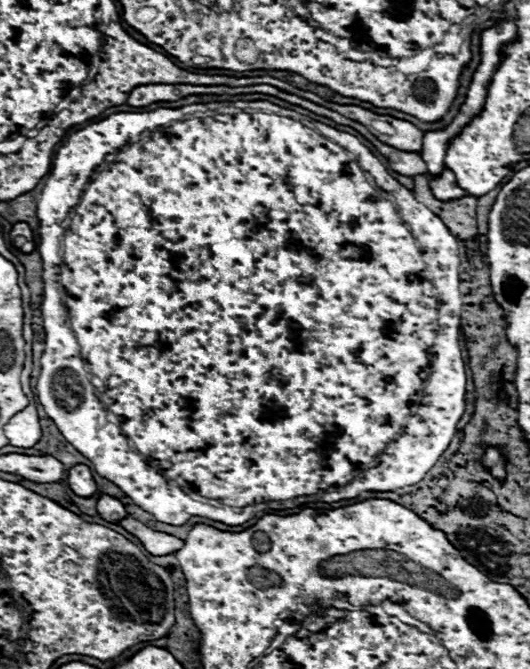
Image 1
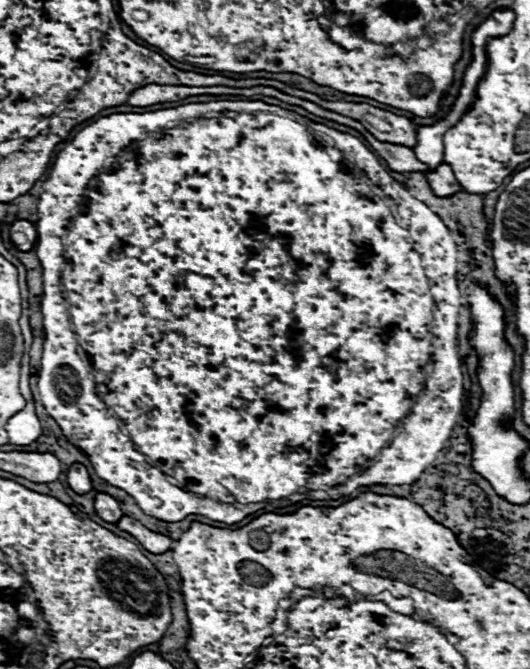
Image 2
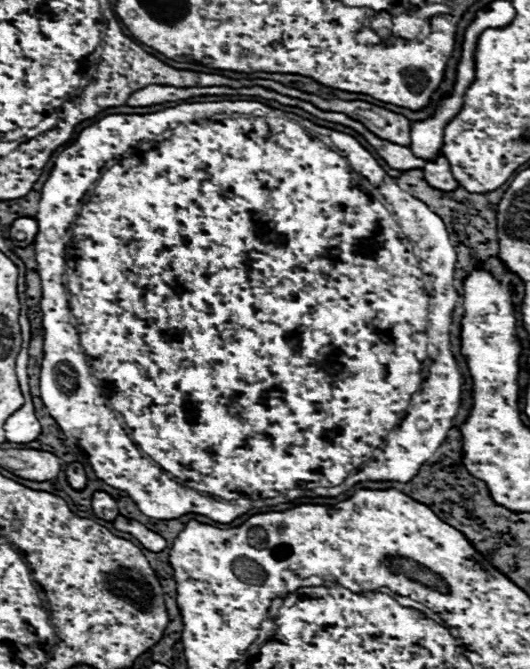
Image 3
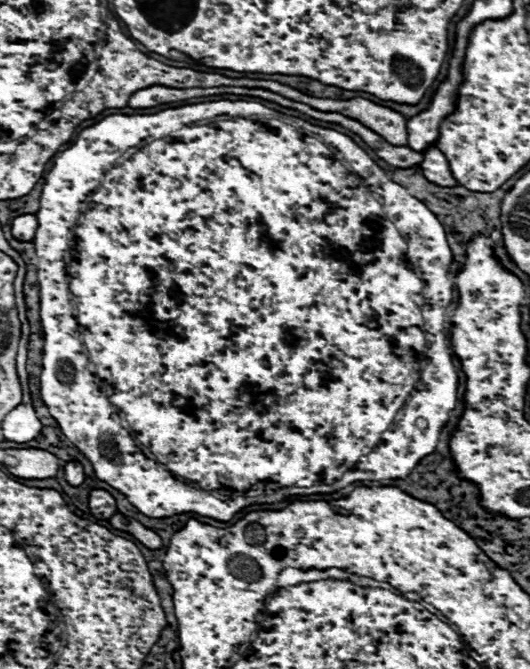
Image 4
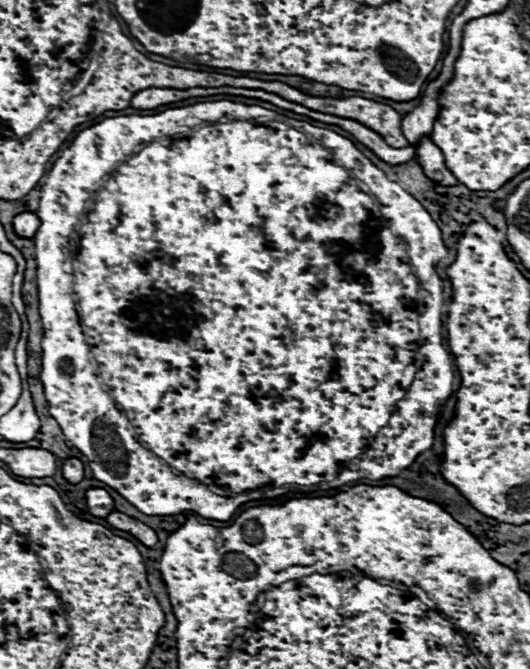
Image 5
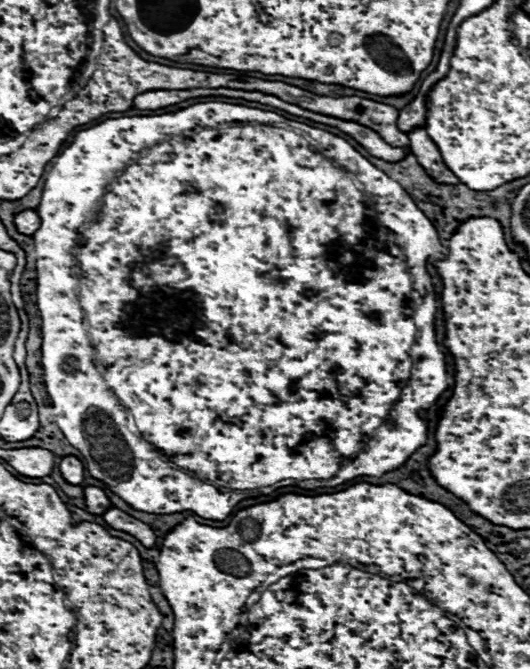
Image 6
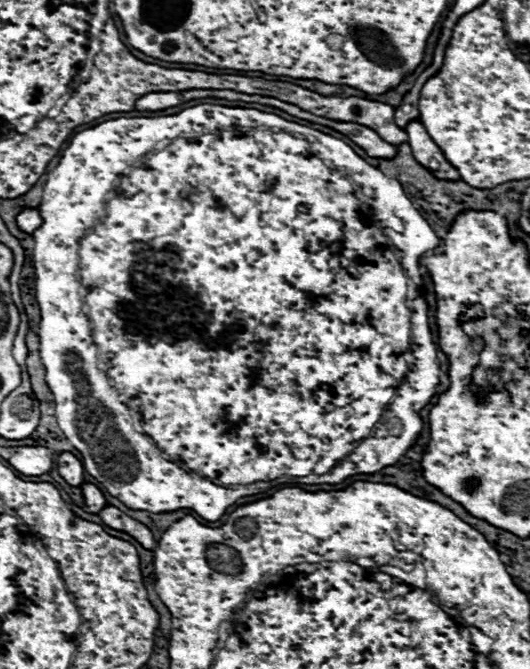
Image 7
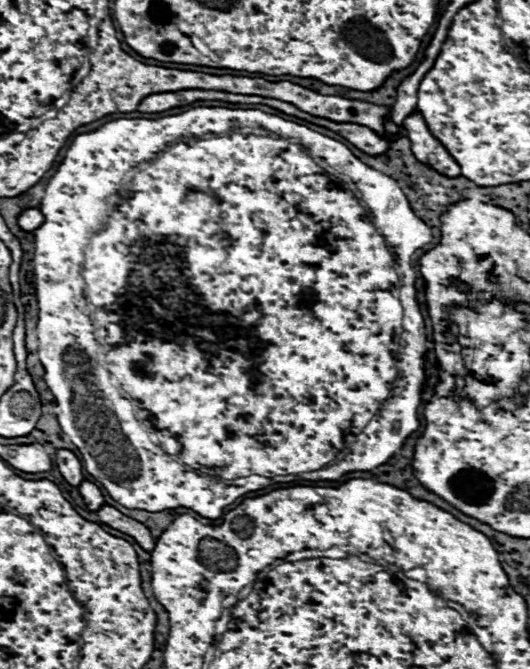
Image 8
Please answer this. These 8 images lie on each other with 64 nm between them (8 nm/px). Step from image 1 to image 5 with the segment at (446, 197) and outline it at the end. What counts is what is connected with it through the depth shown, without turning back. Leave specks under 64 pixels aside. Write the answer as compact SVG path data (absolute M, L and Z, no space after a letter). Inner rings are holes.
M422 138L422 142L416 146L416 152L418 152L418 164L422 166L424 174L430 180L438 182L440 186L456 186L458 184L458 180L446 168L440 148L430 138Z

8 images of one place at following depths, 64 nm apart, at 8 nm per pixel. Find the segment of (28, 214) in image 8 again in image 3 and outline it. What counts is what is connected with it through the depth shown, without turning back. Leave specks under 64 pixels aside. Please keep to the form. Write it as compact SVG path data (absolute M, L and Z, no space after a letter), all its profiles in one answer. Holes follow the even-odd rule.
M18 218L16 222L12 222L10 236L14 238L14 234L16 234L16 232L24 232L24 240L22 240L22 242L14 240L14 242L16 242L16 246L20 246L20 248L30 246L30 244L34 242L34 238L36 238L36 220L34 220L34 218Z

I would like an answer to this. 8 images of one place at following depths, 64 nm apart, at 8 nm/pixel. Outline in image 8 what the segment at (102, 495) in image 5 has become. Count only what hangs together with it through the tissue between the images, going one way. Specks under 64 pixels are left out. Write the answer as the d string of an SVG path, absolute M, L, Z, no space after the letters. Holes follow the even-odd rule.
M84 480L84 482L78 486L78 492L80 492L80 496L84 498L88 510L96 512L98 508L102 508L102 504L104 504L104 496L102 496L102 492L100 492L100 488L98 488L96 484Z

